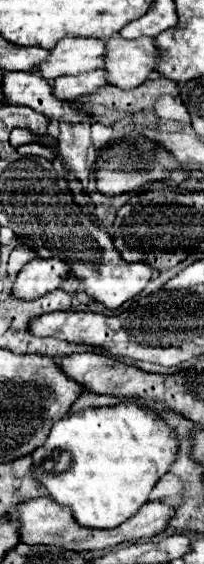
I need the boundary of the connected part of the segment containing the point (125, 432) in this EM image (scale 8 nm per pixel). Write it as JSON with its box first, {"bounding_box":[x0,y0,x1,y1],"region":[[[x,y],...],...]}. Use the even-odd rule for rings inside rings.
{"bounding_box":[33,402,179,528],"region":[[[121,402],[115,406],[103,408],[85,408],[71,416],[65,416],[61,422],[55,422],[47,442],[37,448],[33,456],[33,476],[47,488],[49,496],[63,506],[73,510],[73,516],[79,524],[89,528],[117,528],[149,500],[151,490],[163,474],[169,472],[169,466],[175,462],[179,452],[177,432],[167,426],[167,422],[147,406],[137,406],[135,402]]]}

